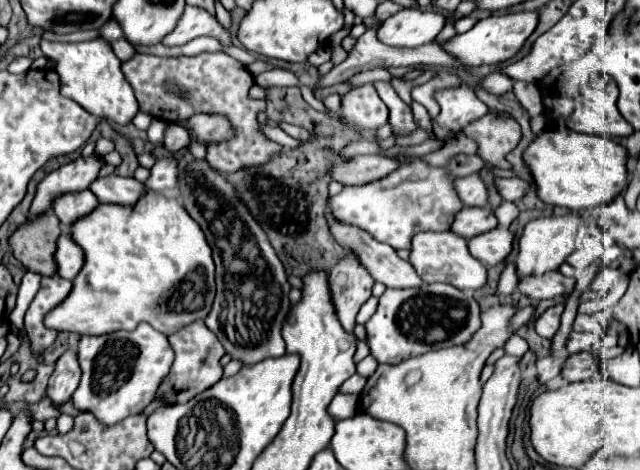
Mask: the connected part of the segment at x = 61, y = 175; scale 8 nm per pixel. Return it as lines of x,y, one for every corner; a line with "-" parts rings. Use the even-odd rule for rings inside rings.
92,154
88,158
78,158
66,166
60,166
58,170
52,170
38,184
28,218
34,220
36,216
42,216
42,212
52,210
52,204
56,202
56,196
60,194
64,196
68,192
88,190
92,180
98,178
100,166
102,166
102,160

